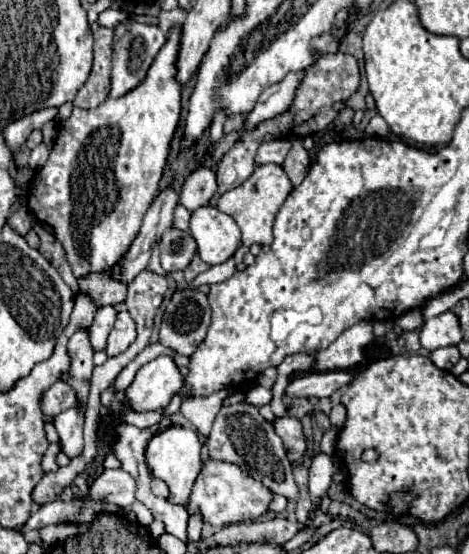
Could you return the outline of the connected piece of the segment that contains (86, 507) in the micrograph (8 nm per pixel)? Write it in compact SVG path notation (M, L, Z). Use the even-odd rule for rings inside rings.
M89 495L87 497L75 497L73 501L56 500L45 503L39 511L31 515L31 519L25 523L21 529L23 533L29 529L41 529L41 527L55 525L59 523L89 523L97 511L109 511L117 513L121 507L105 503L105 501L95 501Z

